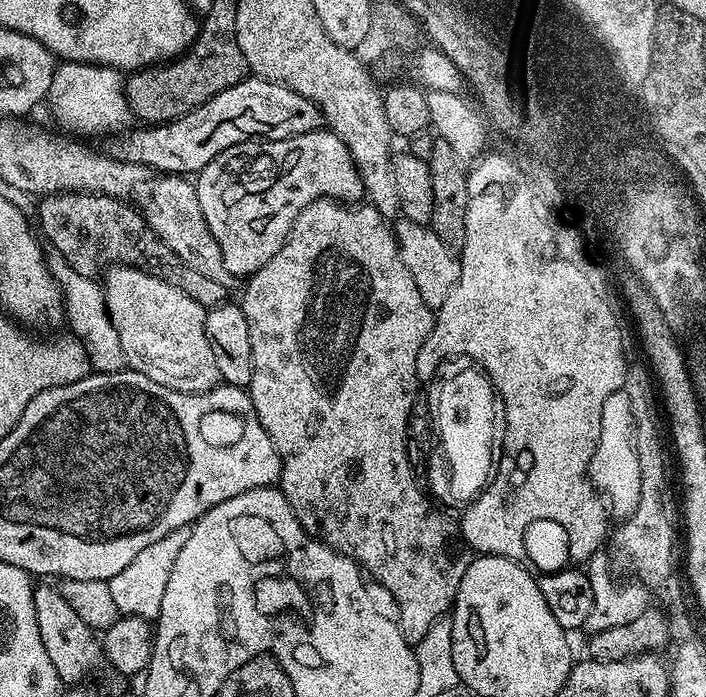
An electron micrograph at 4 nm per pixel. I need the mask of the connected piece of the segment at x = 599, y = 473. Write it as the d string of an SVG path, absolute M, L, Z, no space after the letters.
M623 389L614 391L602 406L602 419L599 427L599 444L591 456L588 467L589 480L606 499L609 513L618 520L632 516L641 500L641 467L635 447L635 424L630 396Z

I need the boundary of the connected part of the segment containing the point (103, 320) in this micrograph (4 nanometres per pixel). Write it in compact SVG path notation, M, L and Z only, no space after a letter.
M50 243L43 245L44 261L60 284L64 294L64 317L69 324L71 335L77 336L86 350L86 358L90 358L92 372L118 372L125 367L122 354L122 342L118 342L118 330L114 330L114 322L108 313L101 285L93 277L78 274L66 258L62 258L62 250Z

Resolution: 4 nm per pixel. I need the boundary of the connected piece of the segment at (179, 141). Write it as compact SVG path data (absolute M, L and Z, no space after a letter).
M249 75L242 82L222 90L222 94L214 94L214 98L185 116L166 124L136 127L113 139L116 140L110 149L113 159L140 164L146 170L154 168L158 174L199 174L215 156L230 146L247 140L281 140L318 132L325 123L320 107L310 102L310 98L302 98L302 94L278 82Z

